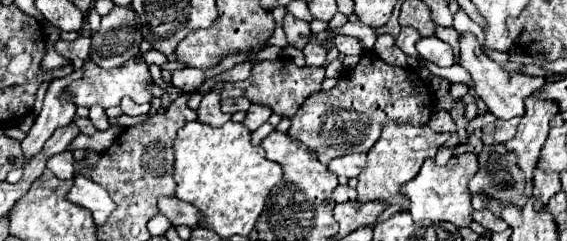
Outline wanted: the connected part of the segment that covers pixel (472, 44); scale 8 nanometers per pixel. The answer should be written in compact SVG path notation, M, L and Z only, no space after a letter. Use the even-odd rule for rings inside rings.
M460 35L460 57L458 57L458 65L462 65L472 81L474 81L474 91L476 95L486 103L488 111L494 113L498 119L512 119L512 117L522 117L524 115L524 97L532 95L534 91L538 91L546 79L542 77L528 77L522 73L508 73L504 71L498 63L494 63L492 59L488 59L480 47L480 43L476 41L474 35Z

